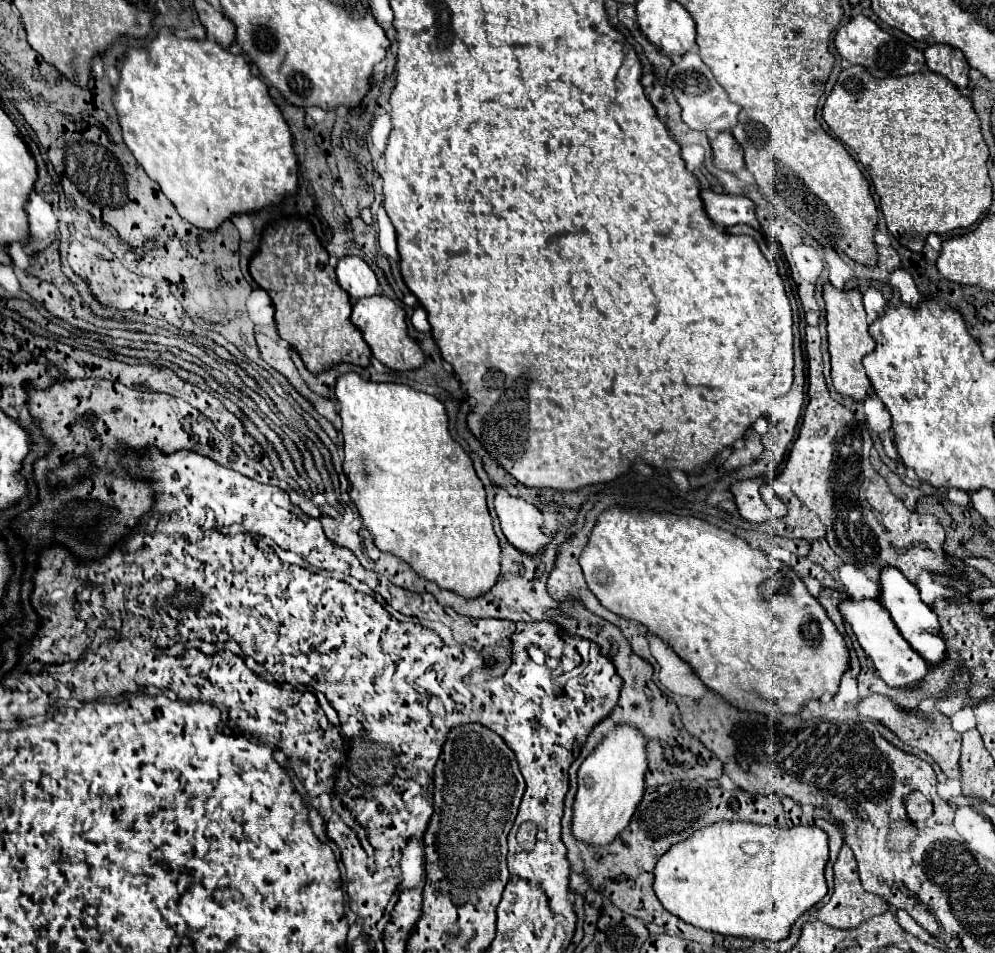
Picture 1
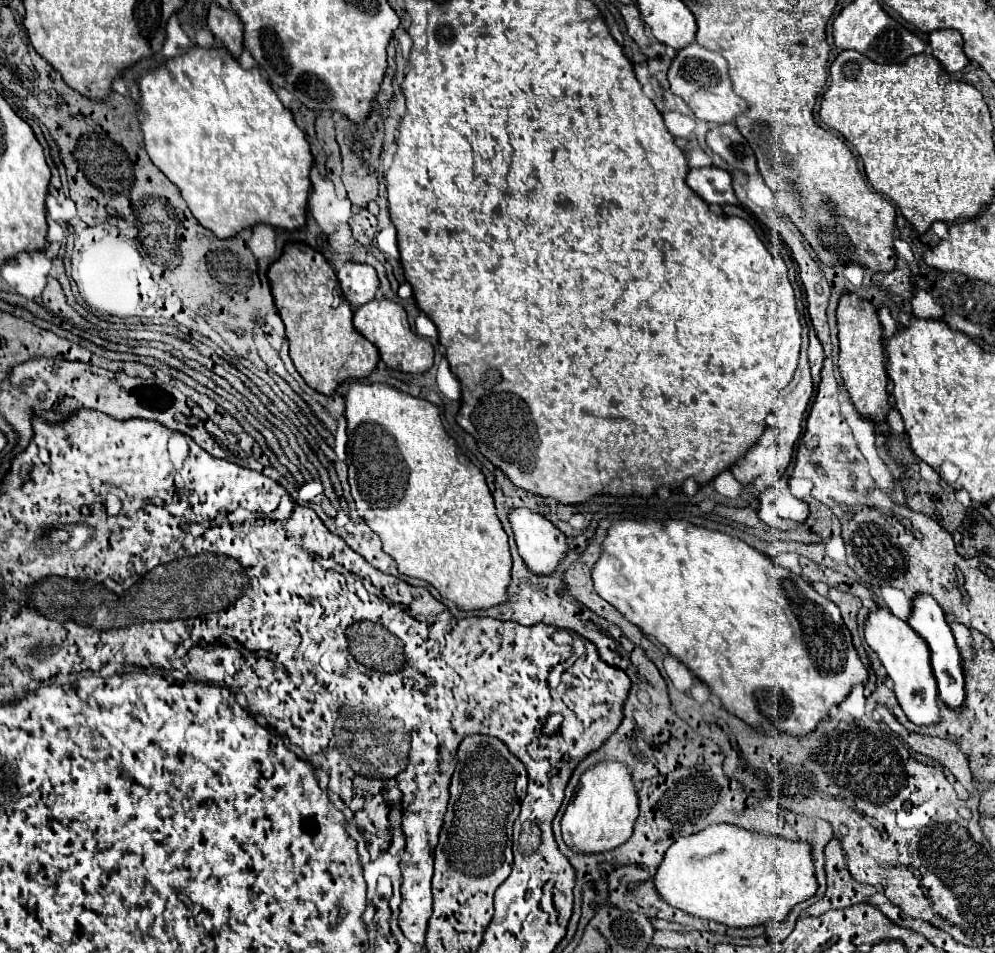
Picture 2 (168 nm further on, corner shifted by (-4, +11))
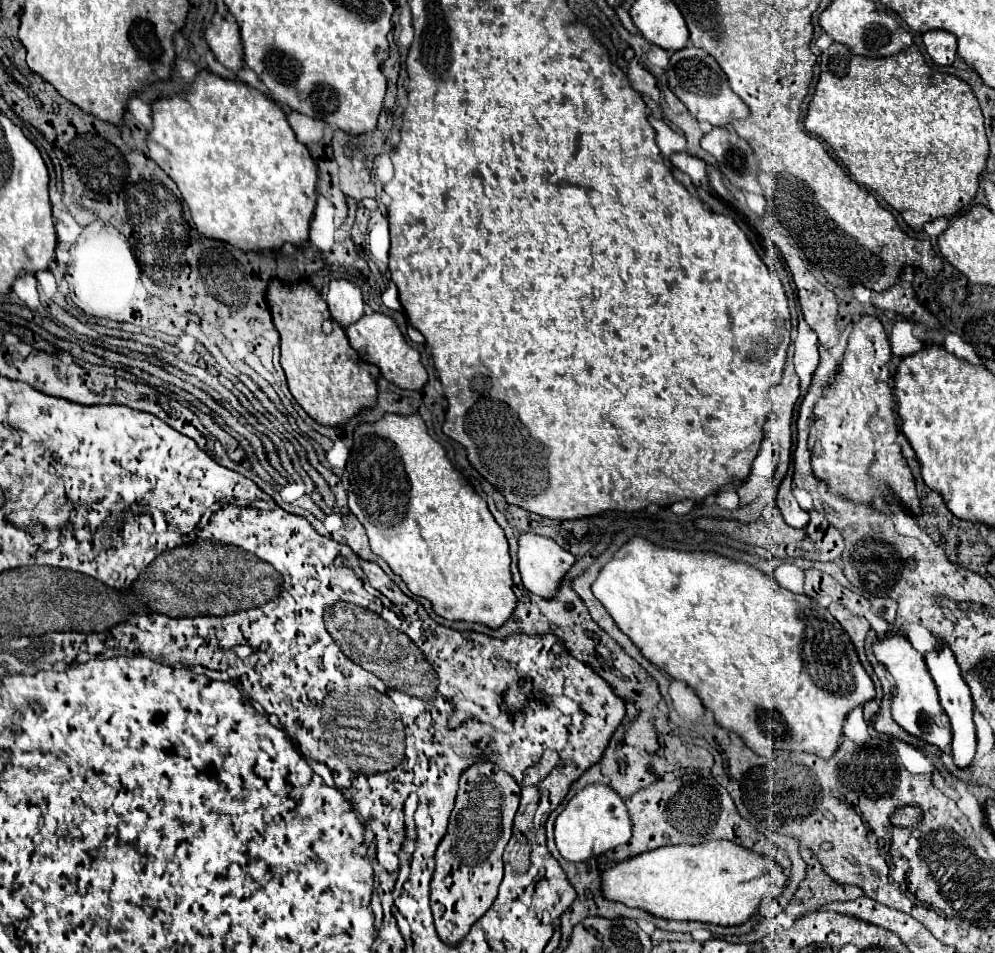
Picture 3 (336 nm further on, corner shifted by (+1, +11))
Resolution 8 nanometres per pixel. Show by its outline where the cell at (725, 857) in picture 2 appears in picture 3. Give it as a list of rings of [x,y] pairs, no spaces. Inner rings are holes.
[[[728,839],[658,847],[602,873],[604,897],[612,901],[644,909],[664,919],[716,923],[724,927],[746,923],[760,911],[764,899],[784,893],[786,881],[788,875],[774,859],[748,851]]]

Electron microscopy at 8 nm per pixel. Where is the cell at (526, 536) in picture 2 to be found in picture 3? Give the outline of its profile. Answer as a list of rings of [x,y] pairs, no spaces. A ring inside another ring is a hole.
[[[520,533],[518,571],[528,591],[540,597],[552,597],[564,573],[574,565],[574,555],[564,551],[550,537]]]

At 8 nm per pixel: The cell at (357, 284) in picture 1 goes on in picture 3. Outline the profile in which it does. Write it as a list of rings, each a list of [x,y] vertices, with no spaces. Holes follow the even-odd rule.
[[[334,279],[330,283],[326,303],[330,307],[332,319],[338,321],[342,327],[348,327],[364,315],[362,289],[350,279]]]

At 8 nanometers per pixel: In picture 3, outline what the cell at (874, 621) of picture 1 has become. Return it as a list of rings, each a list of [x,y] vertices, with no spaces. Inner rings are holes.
[[[898,633],[876,637],[876,641],[872,643],[872,651],[874,651],[878,663],[882,663],[884,669],[896,681],[896,693],[892,695],[894,721],[902,729],[906,729],[910,735],[914,735],[926,743],[934,743],[940,749],[946,749],[952,741],[952,731],[950,731],[948,717],[944,715],[944,711],[940,711],[940,703],[936,699],[936,685],[932,683],[932,677],[928,675],[924,655],[920,651],[916,651],[904,635],[898,635]]]

